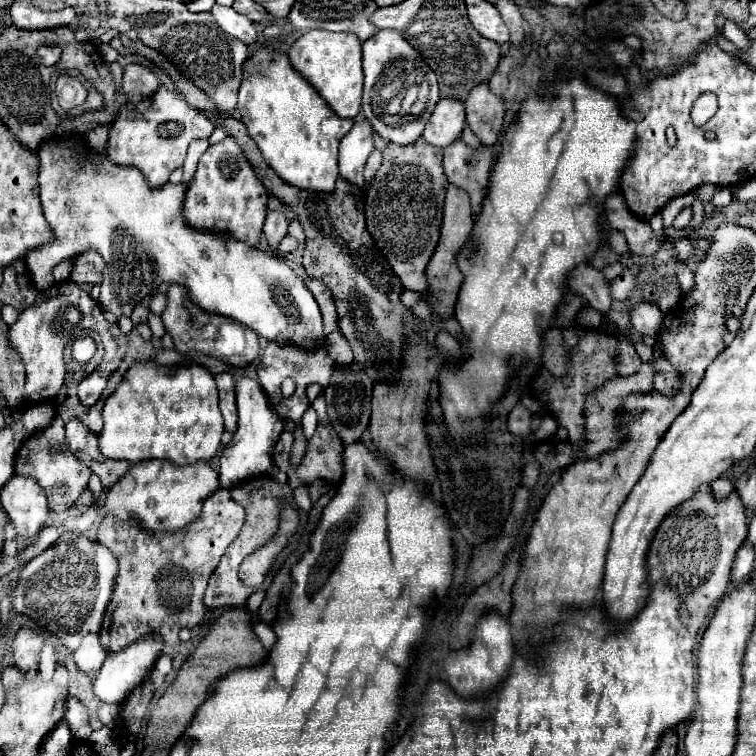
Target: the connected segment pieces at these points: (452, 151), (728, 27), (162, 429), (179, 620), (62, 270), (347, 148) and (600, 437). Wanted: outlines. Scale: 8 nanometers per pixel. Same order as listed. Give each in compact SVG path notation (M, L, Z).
M457 140L453 142L453 146L445 148L445 156L443 156L445 176L450 184L468 192L475 216L480 213L487 192L489 166L491 166L489 146L471 150L461 140Z
M727 20L727 24L725 24L725 28L723 28L723 34L737 46L737 48L741 48L741 50L745 50L745 46L749 46L749 38L745 36L745 32L735 24L735 22L731 22L731 20Z
M137 362L103 406L103 430L99 452L111 460L137 464L143 460L169 460L185 466L199 460L209 462L219 454L223 418L215 378L203 366L155 366Z
M223 488L213 492L213 496L205 500L201 518L197 518L197 522L191 522L189 526L185 526L185 530L177 534L145 534L145 530L137 530L135 526L121 526L117 518L103 518L97 536L99 536L99 542L105 544L119 560L119 576L117 576L117 586L107 606L103 626L99 632L101 646L109 652L117 652L137 642L143 636L157 634L165 644L163 652L175 658L179 652L179 630L197 626L203 620L203 614L205 614L203 594L205 594L207 582L213 570L217 568L221 556L229 548L229 544L241 532L243 522L245 522L243 506L233 502L229 496L229 490L223 490Z
M67 258L61 264L57 264L53 272L55 272L55 280L57 282L67 282L69 280L69 274L73 272L73 258Z
M367 120L355 122L339 146L339 174L347 182L363 186L363 168L373 150L373 126Z
M643 364L633 376L627 378L611 378L605 384L601 384L597 390L593 390L587 400L585 400L585 446L583 454L585 456L597 456L605 450L609 450L611 442L617 440L617 426L619 426L619 416L617 410L621 408L625 394L633 392L651 392L653 388L653 364Z

